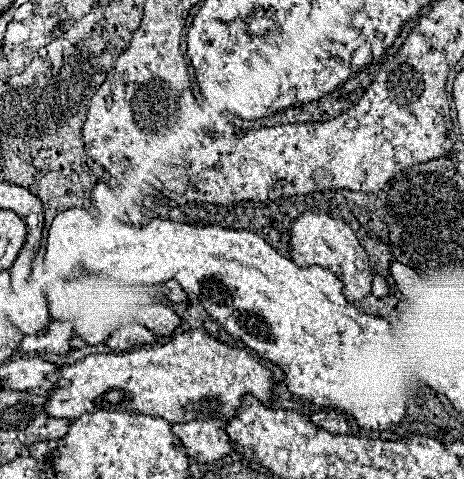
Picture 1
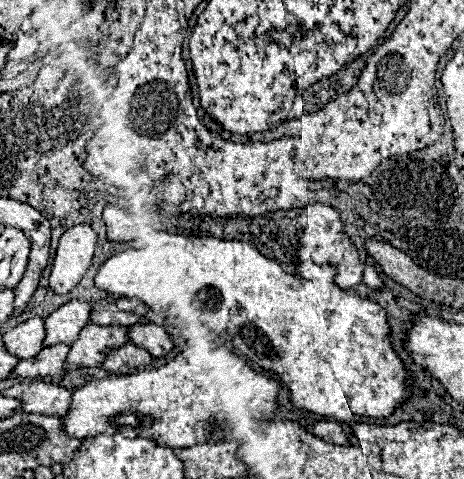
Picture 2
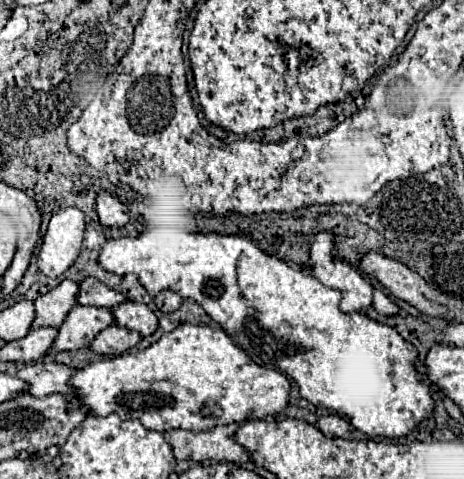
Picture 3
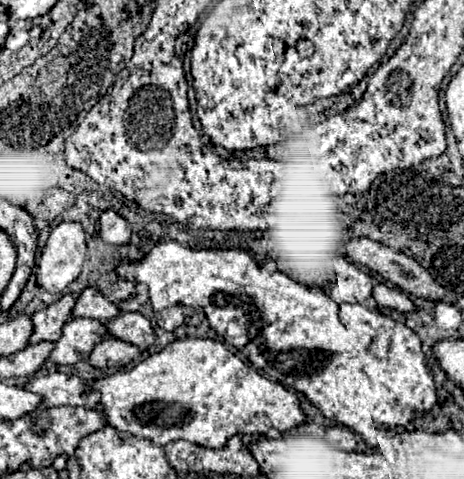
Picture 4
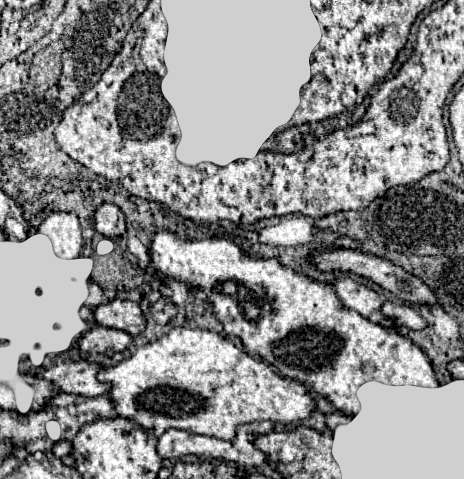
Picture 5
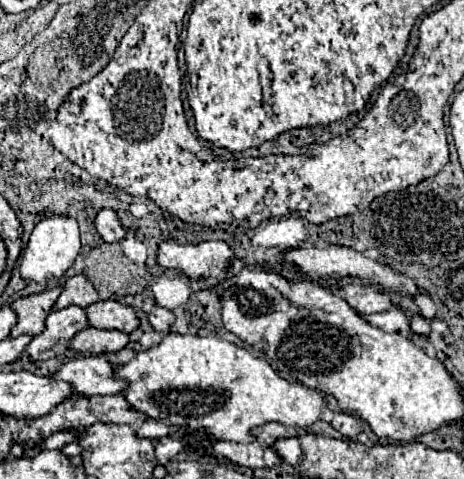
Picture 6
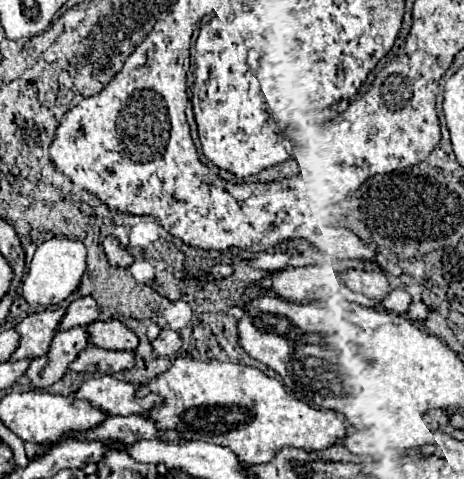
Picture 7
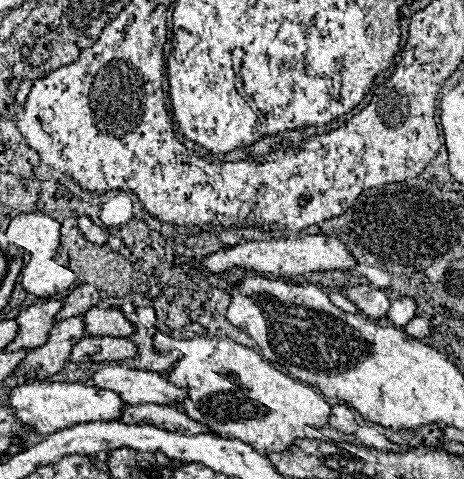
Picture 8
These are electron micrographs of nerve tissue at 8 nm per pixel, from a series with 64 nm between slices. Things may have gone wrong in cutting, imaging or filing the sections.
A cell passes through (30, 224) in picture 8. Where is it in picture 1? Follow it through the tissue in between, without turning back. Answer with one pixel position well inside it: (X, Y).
(69, 235)

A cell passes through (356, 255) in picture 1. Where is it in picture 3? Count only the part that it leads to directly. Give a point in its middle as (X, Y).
(357, 292)

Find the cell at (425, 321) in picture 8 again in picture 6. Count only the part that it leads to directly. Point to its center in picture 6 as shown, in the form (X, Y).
(421, 327)

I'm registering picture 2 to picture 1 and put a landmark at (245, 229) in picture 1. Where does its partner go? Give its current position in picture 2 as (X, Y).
(240, 239)

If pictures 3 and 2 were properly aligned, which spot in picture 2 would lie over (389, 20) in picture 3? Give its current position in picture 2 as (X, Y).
(382, 1)

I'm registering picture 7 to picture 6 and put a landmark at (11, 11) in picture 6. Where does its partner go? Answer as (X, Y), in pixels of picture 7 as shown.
(20, 31)

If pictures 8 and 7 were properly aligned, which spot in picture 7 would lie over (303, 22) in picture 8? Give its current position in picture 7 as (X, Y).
(306, 11)

